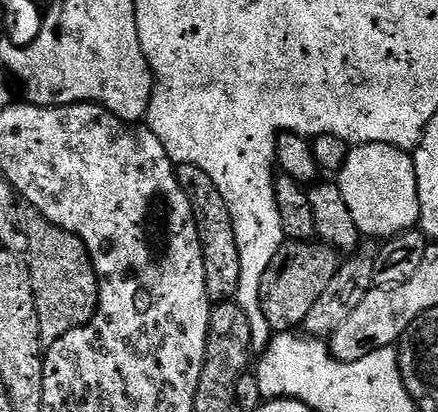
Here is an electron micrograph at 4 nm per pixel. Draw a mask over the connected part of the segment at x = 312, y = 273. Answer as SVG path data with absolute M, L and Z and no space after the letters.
M288 240L277 251L261 279L259 302L262 314L275 333L289 333L302 326L309 307L328 287L333 275L337 275L341 257L336 250L322 243Z

